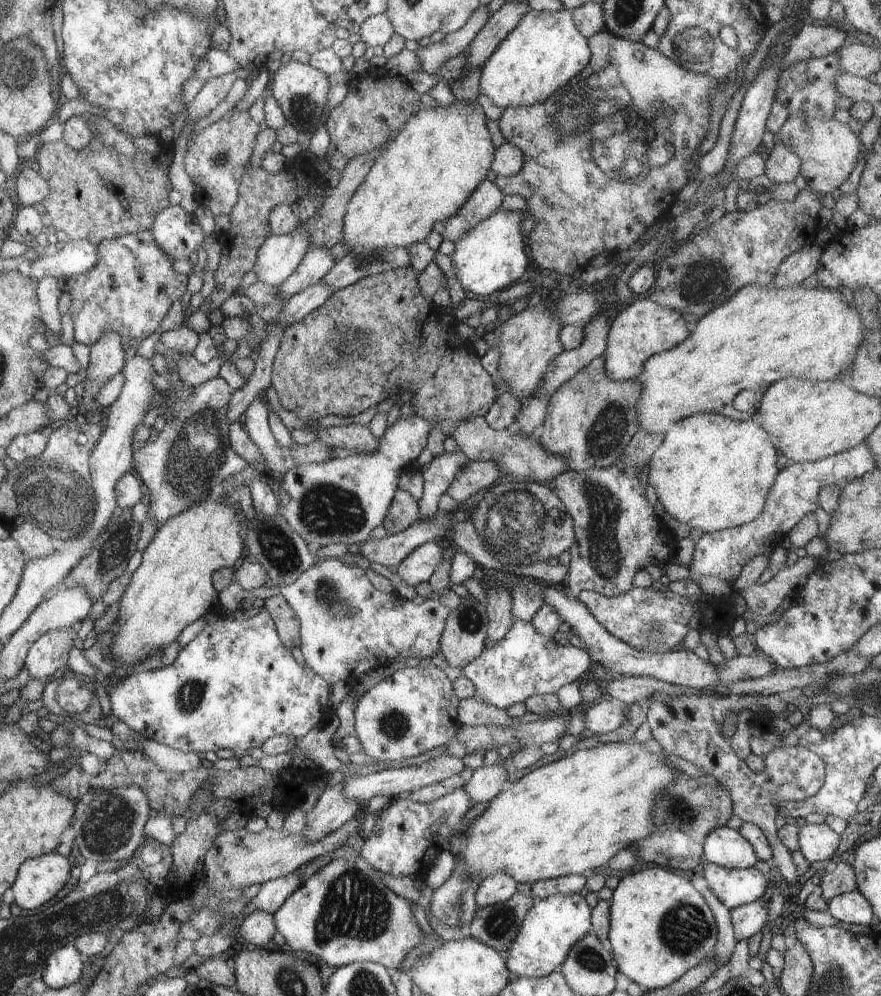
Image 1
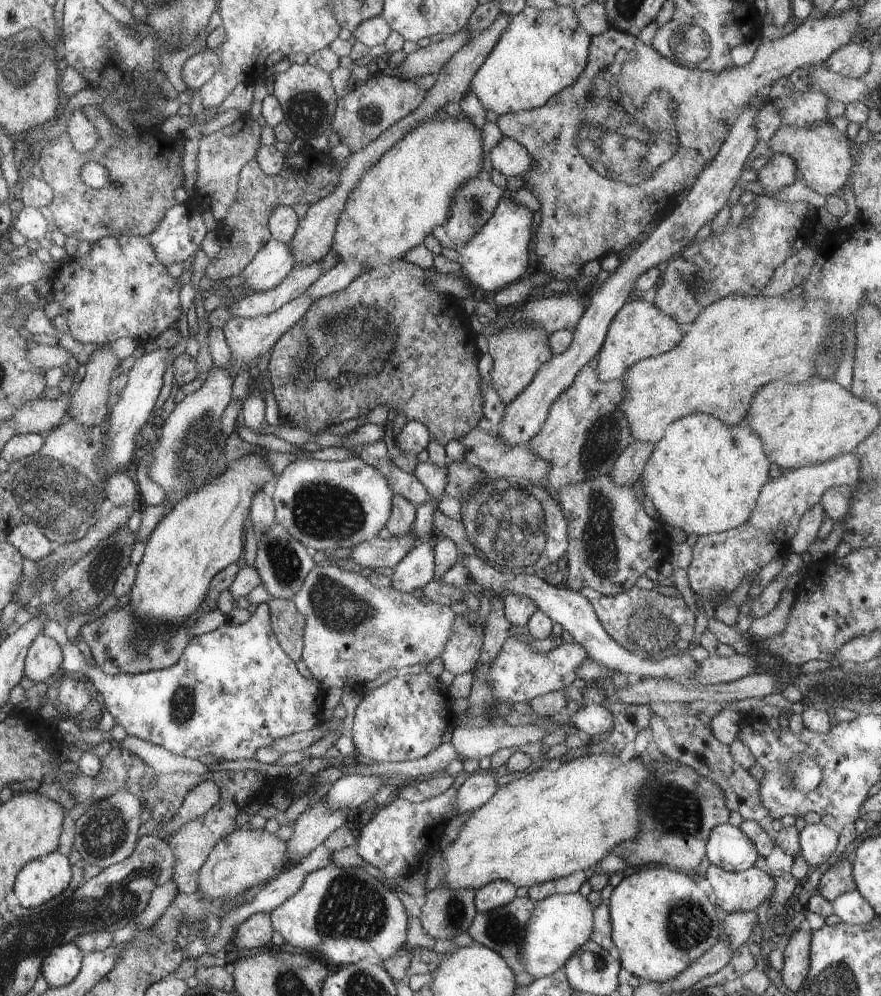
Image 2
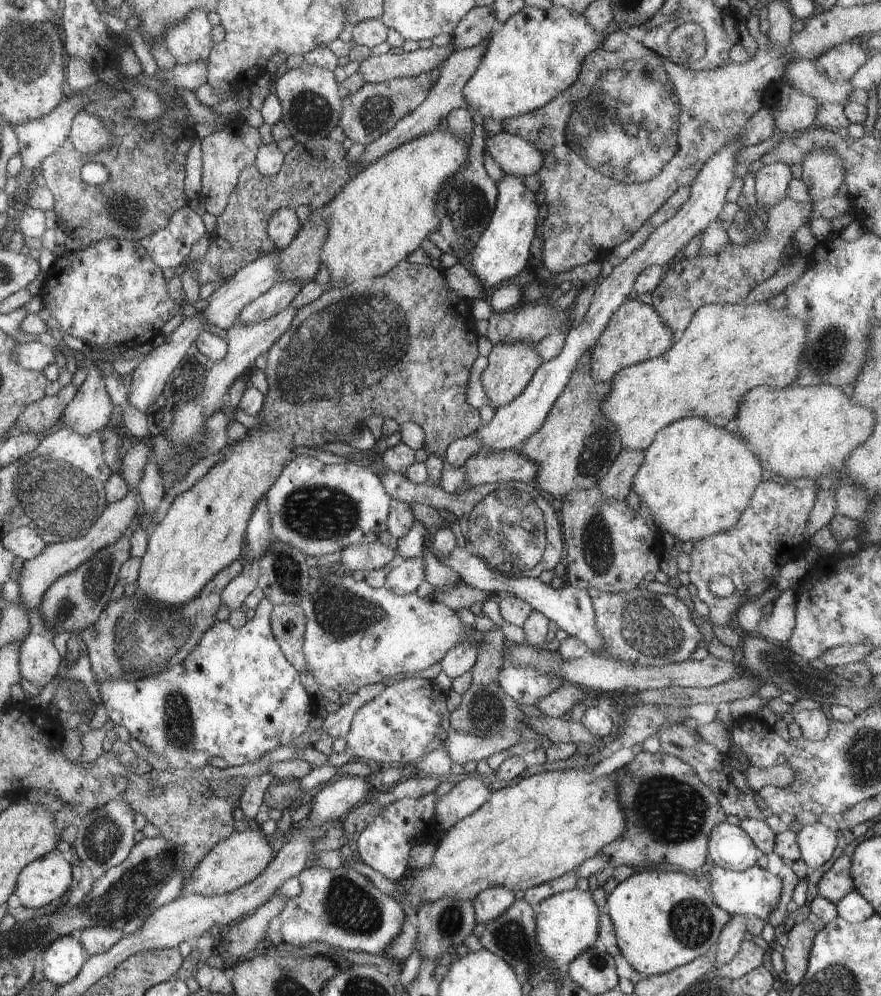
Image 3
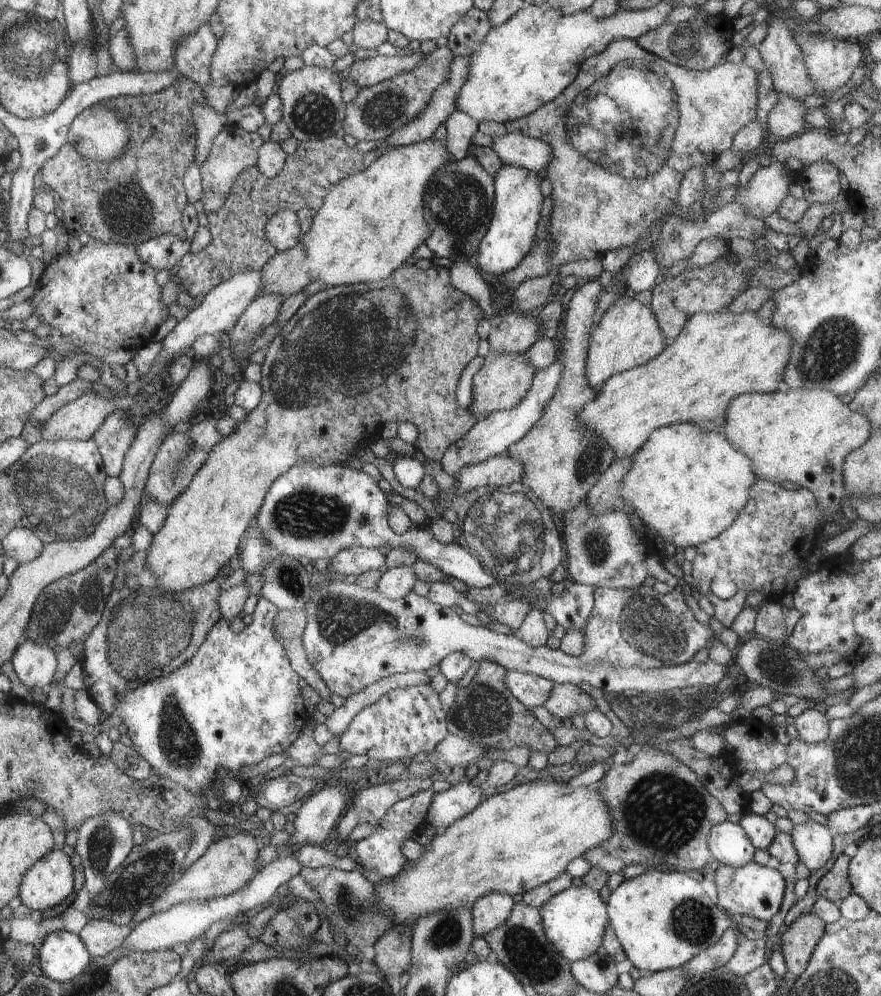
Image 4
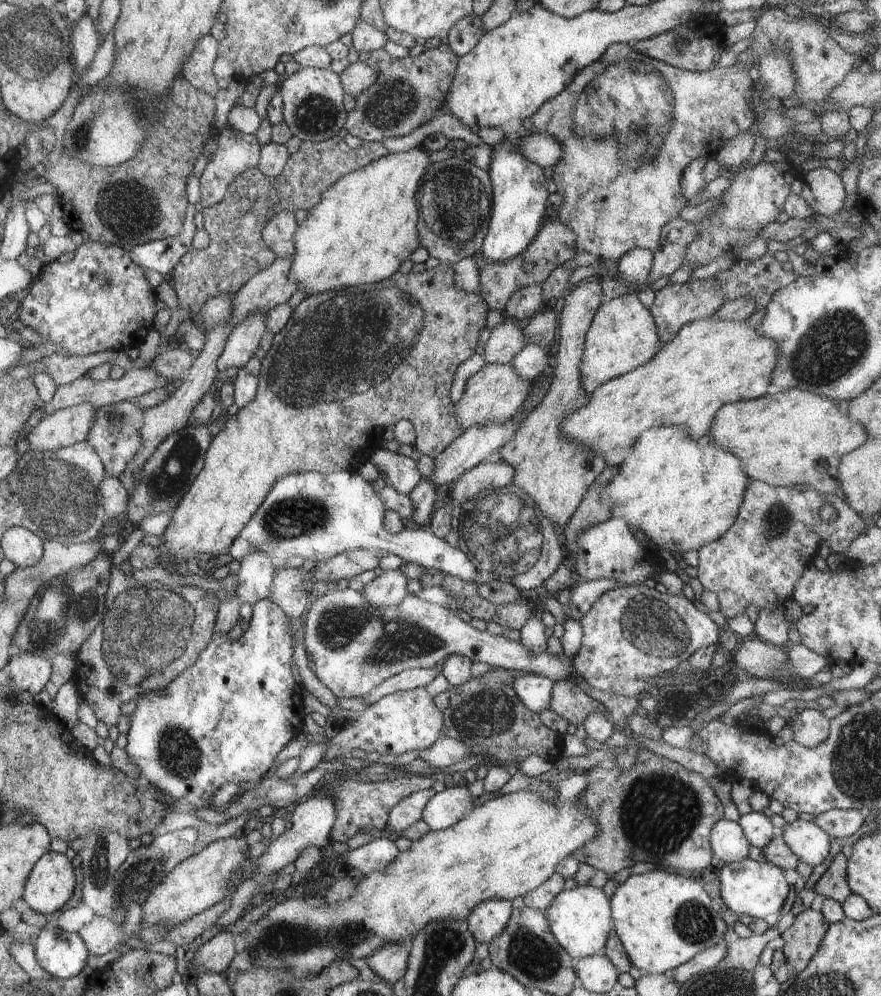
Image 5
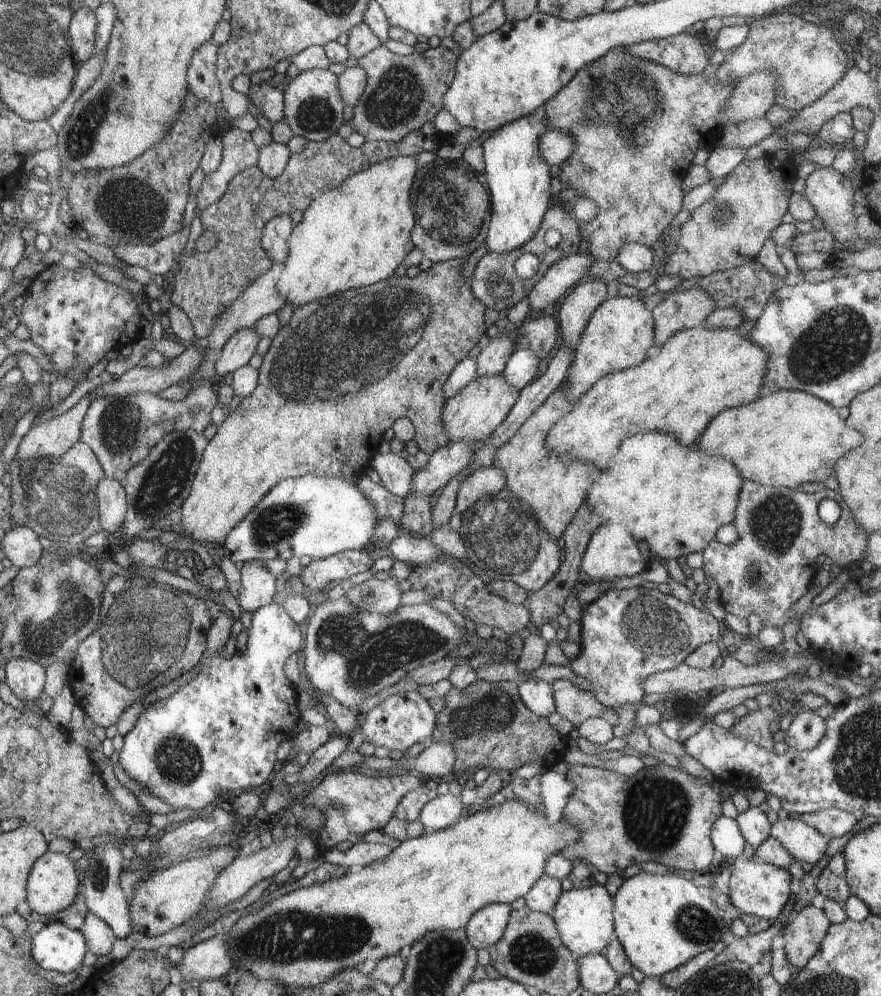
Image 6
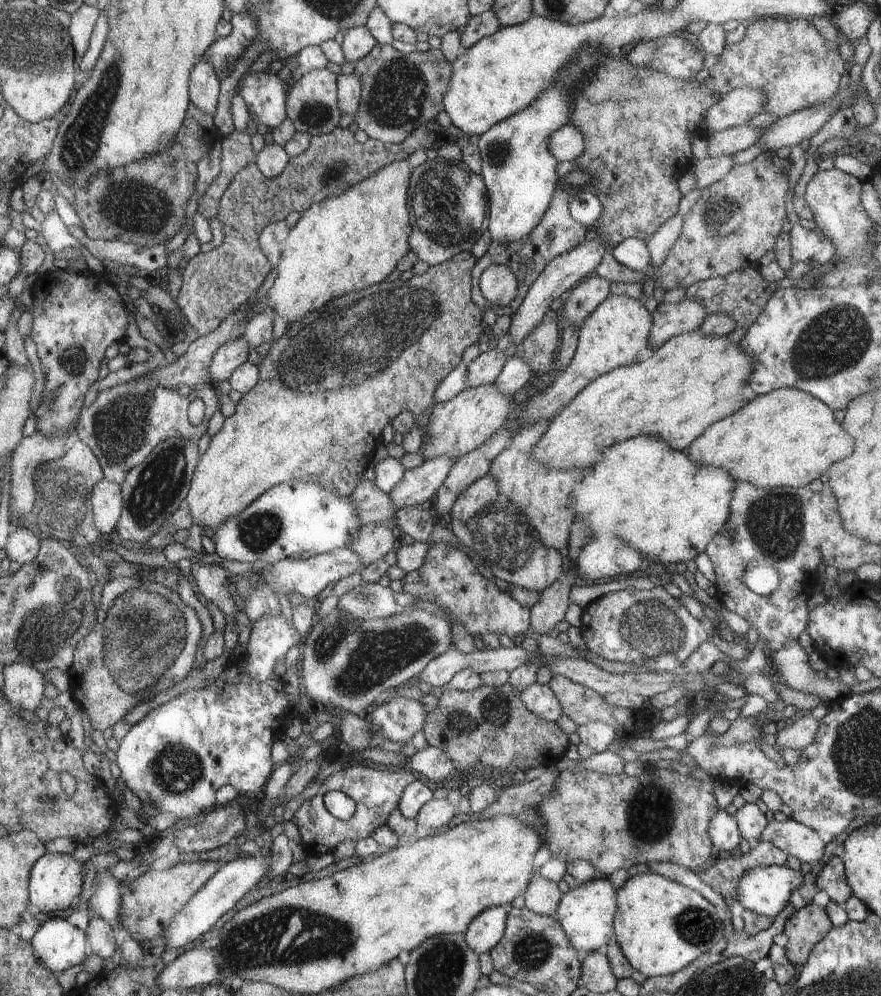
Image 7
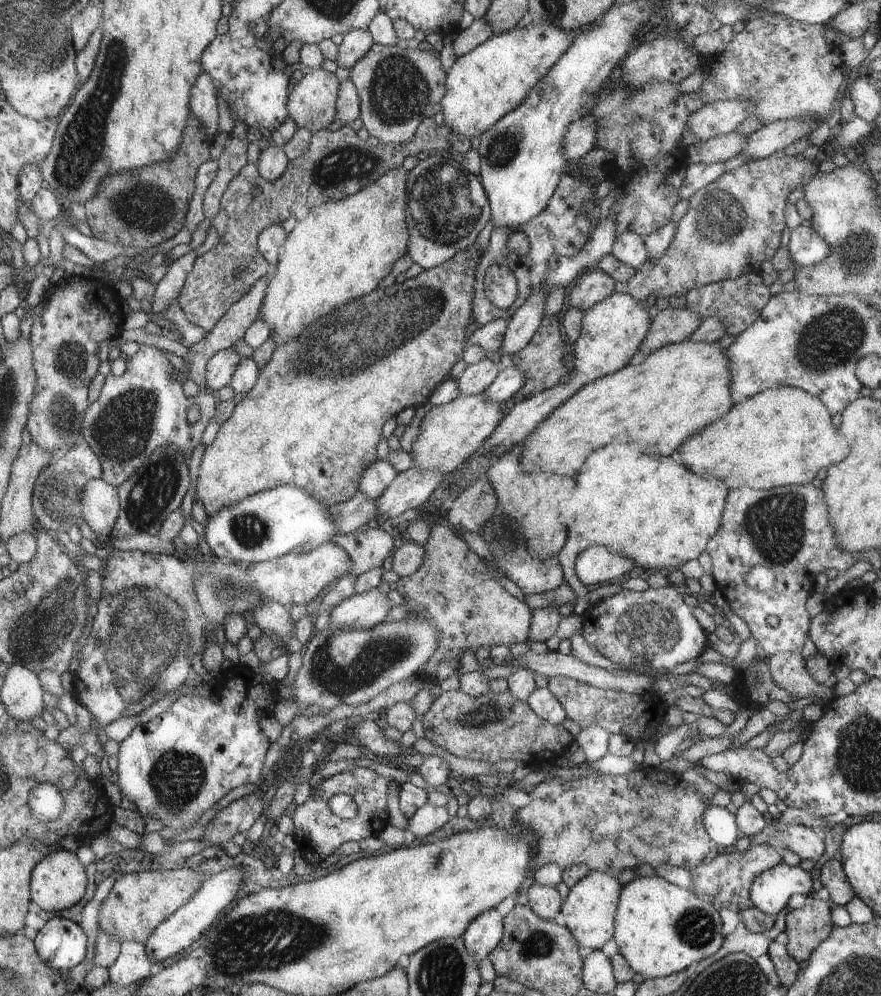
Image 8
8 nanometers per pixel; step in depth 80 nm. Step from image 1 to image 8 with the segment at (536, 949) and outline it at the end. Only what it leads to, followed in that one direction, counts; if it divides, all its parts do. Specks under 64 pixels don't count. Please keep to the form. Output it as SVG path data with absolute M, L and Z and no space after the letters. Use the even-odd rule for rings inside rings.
M592 870L569 888L561 913L566 921L565 926L586 951L604 949L605 944L612 938L612 932L616 932L612 918L614 914L617 914L617 906L620 902L618 898L621 898L621 892L622 884L608 871Z

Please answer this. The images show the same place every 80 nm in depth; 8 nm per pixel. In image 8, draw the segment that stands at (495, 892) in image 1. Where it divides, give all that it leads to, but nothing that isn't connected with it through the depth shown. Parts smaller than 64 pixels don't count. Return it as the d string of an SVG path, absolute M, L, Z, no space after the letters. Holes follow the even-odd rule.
M496 908L478 915L461 936L468 954L473 956L477 963L484 960L501 943L504 928L504 918Z

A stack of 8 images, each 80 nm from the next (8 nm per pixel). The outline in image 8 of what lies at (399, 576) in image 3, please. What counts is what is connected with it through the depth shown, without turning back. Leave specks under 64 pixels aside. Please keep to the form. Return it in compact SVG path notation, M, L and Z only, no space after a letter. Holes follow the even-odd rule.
M378 589L365 593L355 593L350 598L340 601L330 611L329 622L334 631L345 629L369 629L374 625L384 623L392 602Z

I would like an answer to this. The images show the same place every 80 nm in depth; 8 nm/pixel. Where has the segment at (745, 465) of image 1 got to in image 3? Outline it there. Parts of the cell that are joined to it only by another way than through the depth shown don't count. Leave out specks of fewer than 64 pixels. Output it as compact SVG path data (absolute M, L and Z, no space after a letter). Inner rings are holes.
M688 417L673 422L672 424L669 424L668 427L662 427L662 430L656 434L653 438L653 442L645 451L643 451L643 463L640 465L638 472L632 479L631 489L638 494L638 498L640 498L641 503L644 502L644 504L646 504L646 508L650 510L652 515L651 519L654 521L658 531L661 531L662 534L665 532L672 534L674 538L678 538L681 544L687 540L695 543L696 541L706 539L709 536L717 535L718 533L730 530L736 524L741 512L750 502L751 496L754 494L754 489L766 478L767 476L763 472L759 458L750 450L749 445L743 441L741 437L732 432L731 426L718 428L712 424L712 422L706 421L703 418Z

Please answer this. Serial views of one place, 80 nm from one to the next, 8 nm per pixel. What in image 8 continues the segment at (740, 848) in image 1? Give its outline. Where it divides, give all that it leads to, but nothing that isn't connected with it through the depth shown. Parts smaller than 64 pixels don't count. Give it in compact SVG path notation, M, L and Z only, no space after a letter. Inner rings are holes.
M710 804L704 814L706 832L715 841L718 841L720 850L732 850L736 846L740 832L732 814L726 807Z

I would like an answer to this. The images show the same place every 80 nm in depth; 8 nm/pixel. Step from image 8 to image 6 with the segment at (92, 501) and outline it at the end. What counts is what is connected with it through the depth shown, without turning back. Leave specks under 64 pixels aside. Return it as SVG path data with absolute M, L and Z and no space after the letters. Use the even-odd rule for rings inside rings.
M105 478L98 484L97 494L101 502L102 529L112 537L120 532L130 507L124 483Z

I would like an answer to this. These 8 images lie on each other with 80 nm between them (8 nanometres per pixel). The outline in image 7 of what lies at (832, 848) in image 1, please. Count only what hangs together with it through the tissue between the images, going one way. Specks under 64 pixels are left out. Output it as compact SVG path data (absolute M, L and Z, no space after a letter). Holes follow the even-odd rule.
M790 818L784 822L772 819L759 834L759 841L772 843L776 848L782 849L788 854L792 854L792 856L796 856L801 863L817 863L825 853L825 842L818 836L818 833Z

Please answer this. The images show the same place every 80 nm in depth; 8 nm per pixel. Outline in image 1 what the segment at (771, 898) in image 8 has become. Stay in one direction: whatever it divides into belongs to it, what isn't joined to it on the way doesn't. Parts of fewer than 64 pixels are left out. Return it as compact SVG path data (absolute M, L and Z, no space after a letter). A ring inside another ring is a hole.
M714 863L704 869L709 888L730 910L762 898L768 886L766 876L759 869L727 869Z

